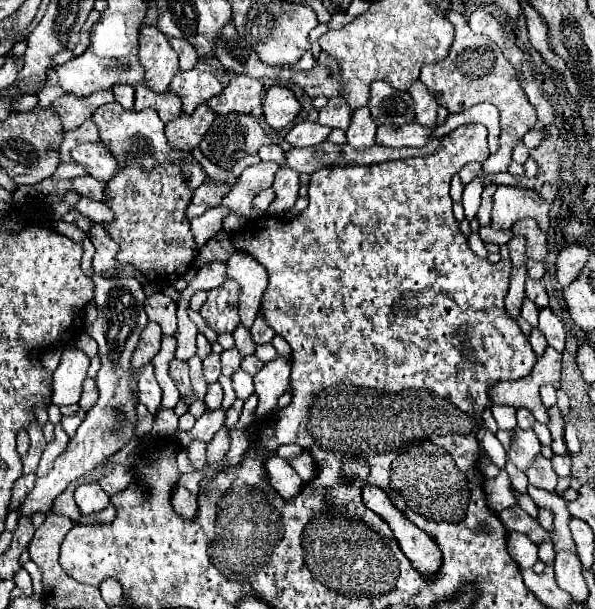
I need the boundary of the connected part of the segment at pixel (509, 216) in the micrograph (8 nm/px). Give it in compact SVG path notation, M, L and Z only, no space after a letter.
M499 186L493 196L491 226L497 230L505 230L513 228L523 218L533 218L539 222L539 228L547 232L549 208L551 204L539 194L535 194L535 190L531 188Z

